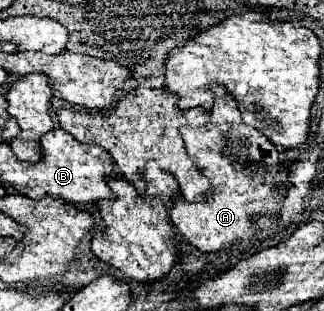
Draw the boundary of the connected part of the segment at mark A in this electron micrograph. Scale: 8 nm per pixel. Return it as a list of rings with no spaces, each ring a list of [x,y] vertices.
[[[212,85],[212,91],[214,107],[208,123],[200,129],[182,129],[182,137],[190,159],[202,169],[214,189],[210,201],[204,205],[178,199],[170,209],[170,219],[180,235],[202,253],[224,253],[232,243],[256,239],[258,227],[252,219],[256,215],[266,215],[270,209],[278,209],[284,193],[276,183],[280,173],[280,153],[276,147],[270,145],[262,133],[240,121],[238,103],[226,93],[226,89]]]

